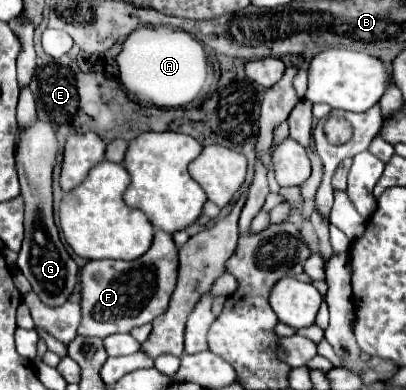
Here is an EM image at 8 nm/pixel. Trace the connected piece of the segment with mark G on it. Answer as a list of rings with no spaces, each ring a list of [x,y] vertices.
[[[36,118],[32,124],[20,130],[16,142],[16,172],[20,178],[20,194],[24,198],[24,242],[18,254],[18,268],[30,280],[38,298],[48,306],[64,304],[78,280],[78,266],[60,242],[60,234],[54,224],[52,170],[58,152],[60,146],[56,126],[52,122]]]

